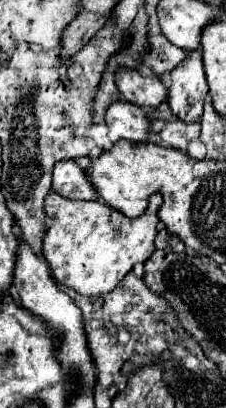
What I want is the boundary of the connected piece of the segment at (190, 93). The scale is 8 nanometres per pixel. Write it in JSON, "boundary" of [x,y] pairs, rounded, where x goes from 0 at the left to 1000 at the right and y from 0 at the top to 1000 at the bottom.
{"boundary":[[[854,120],[827,140],[757,174],[748,262],[810,297],[872,297],[898,277],[916,233],[916,199],[889,154],[889,125]]]}

